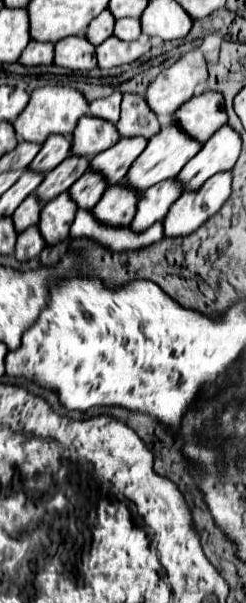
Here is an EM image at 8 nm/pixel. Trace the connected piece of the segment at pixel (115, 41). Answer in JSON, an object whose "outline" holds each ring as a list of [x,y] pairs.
{"outline":[[[108,38],[104,44],[100,44],[96,48],[98,54],[98,66],[100,68],[112,68],[112,66],[120,66],[120,64],[128,64],[138,60],[142,54],[146,54],[150,50],[150,40],[132,40],[132,42],[124,42],[120,38]]]}

